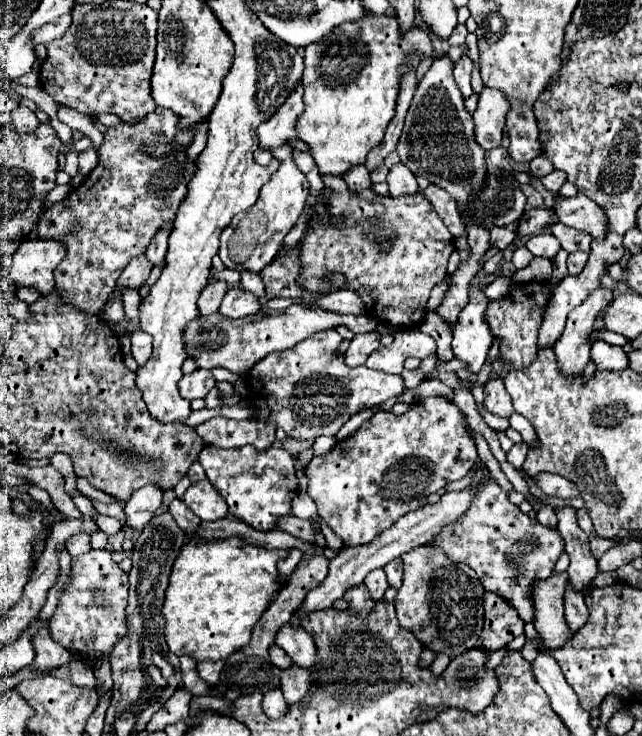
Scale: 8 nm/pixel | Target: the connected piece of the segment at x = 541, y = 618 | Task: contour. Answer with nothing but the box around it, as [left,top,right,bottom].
[534,572,572,650]

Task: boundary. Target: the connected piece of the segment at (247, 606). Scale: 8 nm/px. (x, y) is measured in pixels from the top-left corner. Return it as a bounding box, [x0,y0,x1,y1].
[162,538,288,660]

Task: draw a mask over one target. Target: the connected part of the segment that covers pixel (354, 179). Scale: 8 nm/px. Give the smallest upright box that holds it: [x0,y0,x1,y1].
[344,166,372,190]

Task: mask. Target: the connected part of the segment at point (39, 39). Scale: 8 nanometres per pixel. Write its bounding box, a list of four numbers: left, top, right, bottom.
[32,14,70,44]

